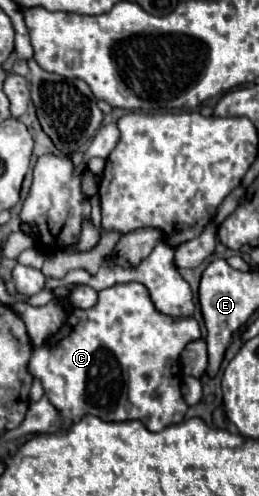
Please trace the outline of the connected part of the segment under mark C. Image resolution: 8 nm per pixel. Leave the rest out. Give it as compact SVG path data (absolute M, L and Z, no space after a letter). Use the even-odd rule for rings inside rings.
M131 282L131 284L117 284L117 286L111 286L111 288L99 292L99 302L97 302L95 308L71 312L69 318L67 318L67 322L65 322L65 326L63 326L49 342L45 342L43 346L39 346L39 348L33 350L33 356L31 356L31 362L29 362L29 372L31 372L35 378L39 378L39 380L43 382L43 390L45 390L49 402L51 402L51 404L57 408L57 412L61 414L61 430L67 430L69 426L77 424L83 416L93 414L93 416L97 416L97 418L101 418L101 420L105 420L105 422L139 420L139 422L143 422L143 426L145 426L147 430L157 432L157 430L163 430L165 426L175 426L177 422L183 422L183 416L185 416L185 412L187 412L187 404L185 404L183 394L181 394L181 378L179 378L179 376L181 376L181 366L179 366L179 356L181 356L181 352L185 350L185 346L187 346L189 342L195 342L195 340L201 340L201 338L203 338L203 336L201 336L201 328L199 328L199 324L197 324L195 318L173 320L173 318L169 318L169 316L157 312L155 306L153 306L153 302L149 300L149 294L147 294L147 290L145 290L143 284L137 284L137 282Z

